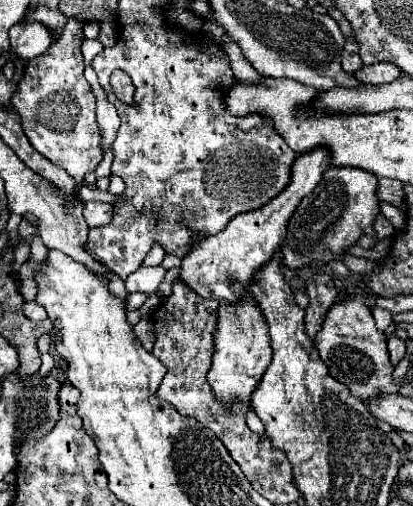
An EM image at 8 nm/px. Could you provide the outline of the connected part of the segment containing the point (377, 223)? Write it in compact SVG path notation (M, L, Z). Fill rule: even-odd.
M382 214L376 216L372 227L374 228L374 232L376 232L376 236L378 236L376 242L380 242L380 240L384 240L386 236L392 236L392 234L394 234L394 228L392 228L390 220L386 220Z

